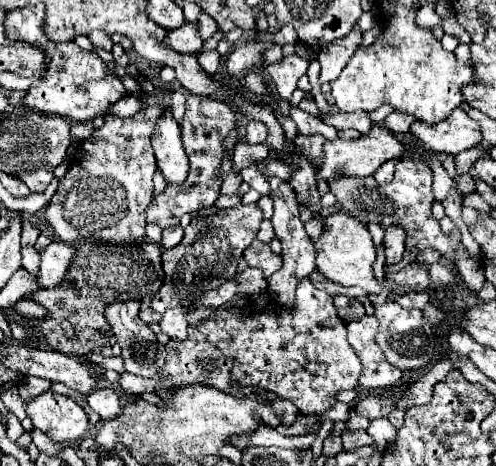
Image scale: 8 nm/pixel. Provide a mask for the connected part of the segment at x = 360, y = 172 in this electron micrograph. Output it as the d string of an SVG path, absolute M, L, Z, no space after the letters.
M373 125L369 135L361 135L359 139L335 139L335 141L325 141L323 145L323 157L311 157L305 153L297 153L299 157L307 157L311 167L315 169L315 179L333 179L337 175L357 175L357 177L367 177L373 175L385 161L389 159L399 159L405 153L403 143L399 143L391 131L385 127Z

